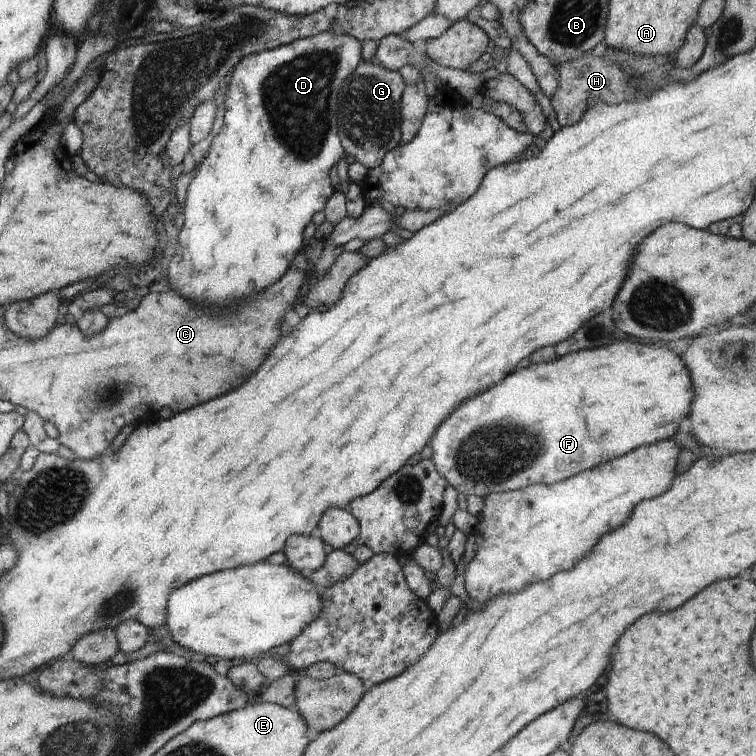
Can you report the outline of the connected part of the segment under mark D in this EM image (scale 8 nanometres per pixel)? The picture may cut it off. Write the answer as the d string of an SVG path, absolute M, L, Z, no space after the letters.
M334 30L317 34L313 37L298 39L287 45L279 46L272 50L267 50L258 54L252 54L242 58L234 70L232 70L231 80L228 84L228 96L226 96L225 111L219 118L217 127L219 133L215 135L211 142L211 148L206 157L198 166L192 182L188 186L188 198L185 199L184 224L178 234L176 243L170 246L170 260L168 260L168 276L170 276L170 286L178 294L186 296L188 300L194 300L196 304L206 304L206 306L222 306L228 308L230 304L246 304L246 298L274 286L280 278L288 272L290 263L296 254L307 243L303 238L304 228L310 224L314 214L324 210L328 199L335 193L334 186L330 180L330 170L344 156L344 148L338 134L339 130L339 95L342 84L347 80L353 70L358 68L358 64L363 62L362 44L357 38L341 32L334 34Z

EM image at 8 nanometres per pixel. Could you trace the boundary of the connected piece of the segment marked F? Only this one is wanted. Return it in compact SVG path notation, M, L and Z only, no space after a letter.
M622 340L598 350L572 352L554 362L518 368L500 384L462 402L438 426L429 444L431 461L458 493L486 498L530 485L551 485L604 464L608 458L624 456L638 446L672 438L678 424L688 418L695 397L690 372L678 358L680 355L670 348Z

